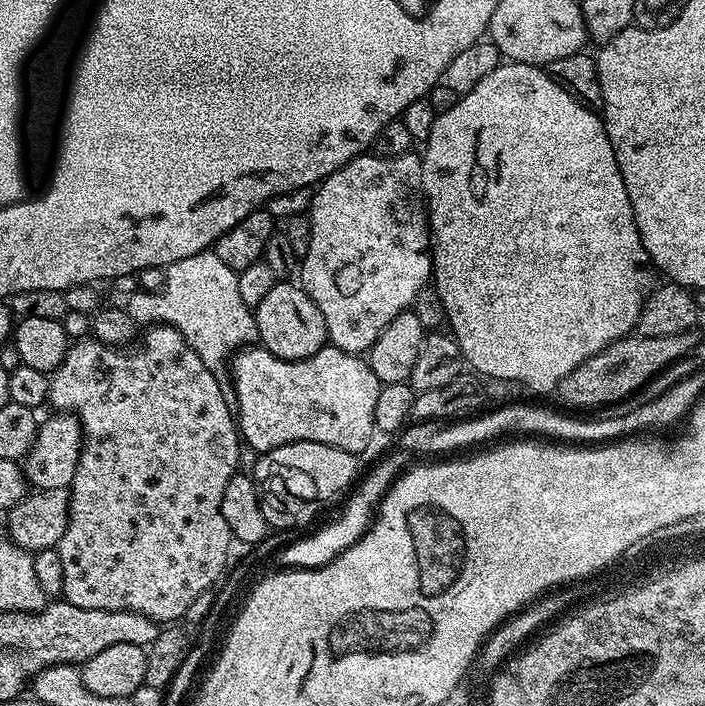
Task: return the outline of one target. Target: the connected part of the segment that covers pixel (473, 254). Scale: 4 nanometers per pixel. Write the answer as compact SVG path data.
M501 62L497 67L490 71L478 84L468 93L461 95L454 106L450 106L450 110L439 113L434 122L434 130L430 130L430 138L423 141L422 155L420 156L420 165L422 166L422 186L426 197L426 207L428 209L428 227L430 229L430 251L432 254L432 280L438 295L440 295L440 305L444 308L443 319L446 321L447 327L450 329L451 335L455 336L458 346L464 355L465 365L476 372L481 372L484 376L489 376L492 380L508 380L513 385L517 385L518 381L525 380L526 384L532 384L529 393L540 394L541 392L555 393L559 389L562 378L566 378L566 374L570 374L570 370L574 370L582 362L586 362L594 354L598 354L606 346L610 346L616 340L623 340L635 329L640 311L644 309L644 303L648 300L650 293L653 291L652 272L654 273L654 265L649 260L646 250L642 246L642 238L638 234L638 226L634 222L634 210L630 198L626 194L626 182L622 178L622 170L618 166L618 158L614 154L614 146L610 142L610 138L604 129L604 121L597 113L591 112L586 106L582 106L578 102L574 102L574 98L570 98L570 94L566 94L566 90L562 90L562 86L558 86L558 82L554 82L554 78L550 78L547 71L543 67L535 64L517 64L515 62Z

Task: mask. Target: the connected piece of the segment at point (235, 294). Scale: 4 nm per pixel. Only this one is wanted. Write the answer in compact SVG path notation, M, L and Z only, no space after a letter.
M214 250L190 254L190 258L182 258L169 264L163 276L164 282L159 290L164 293L164 300L140 300L140 304L132 304L132 308L136 308L136 312L144 312L144 316L156 316L153 325L168 324L178 329L211 372L223 373L223 368L225 371L237 350L257 343L256 317L253 309L242 302L238 274L230 266L226 266L226 262L222 262L222 258L218 258Z

